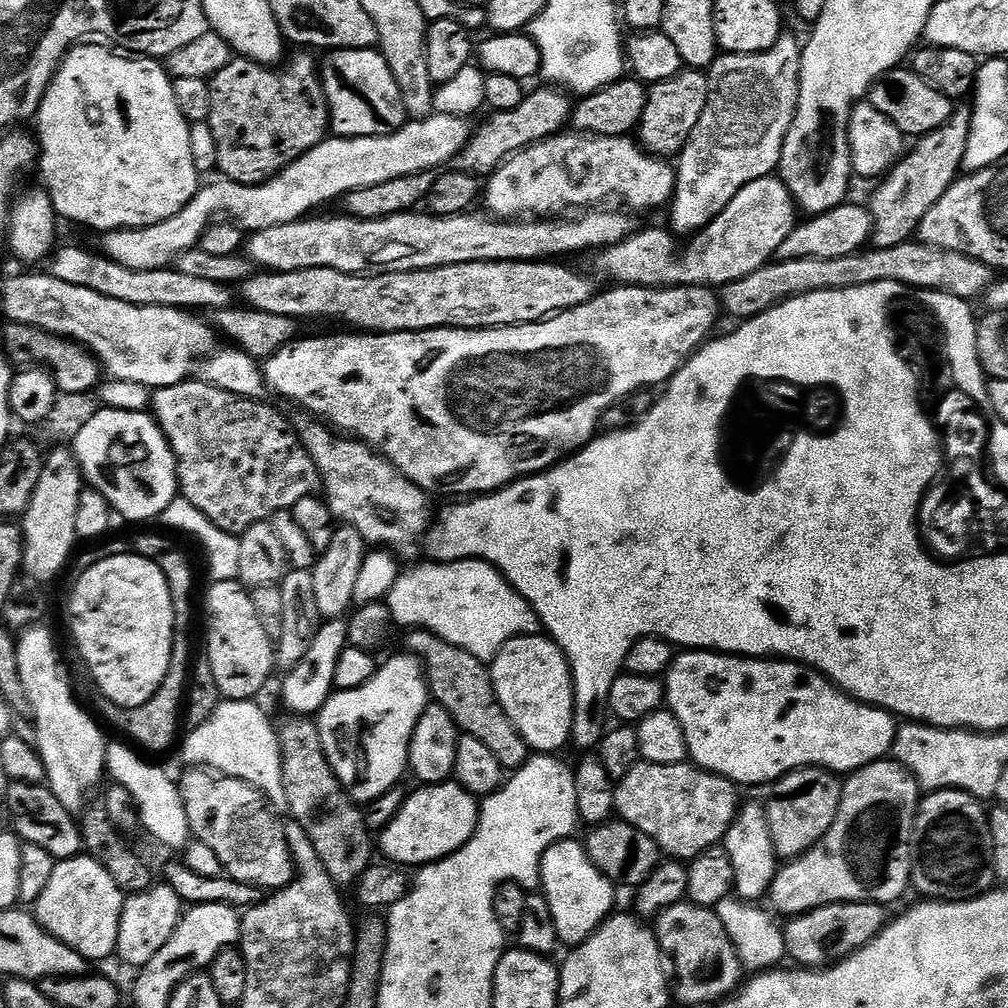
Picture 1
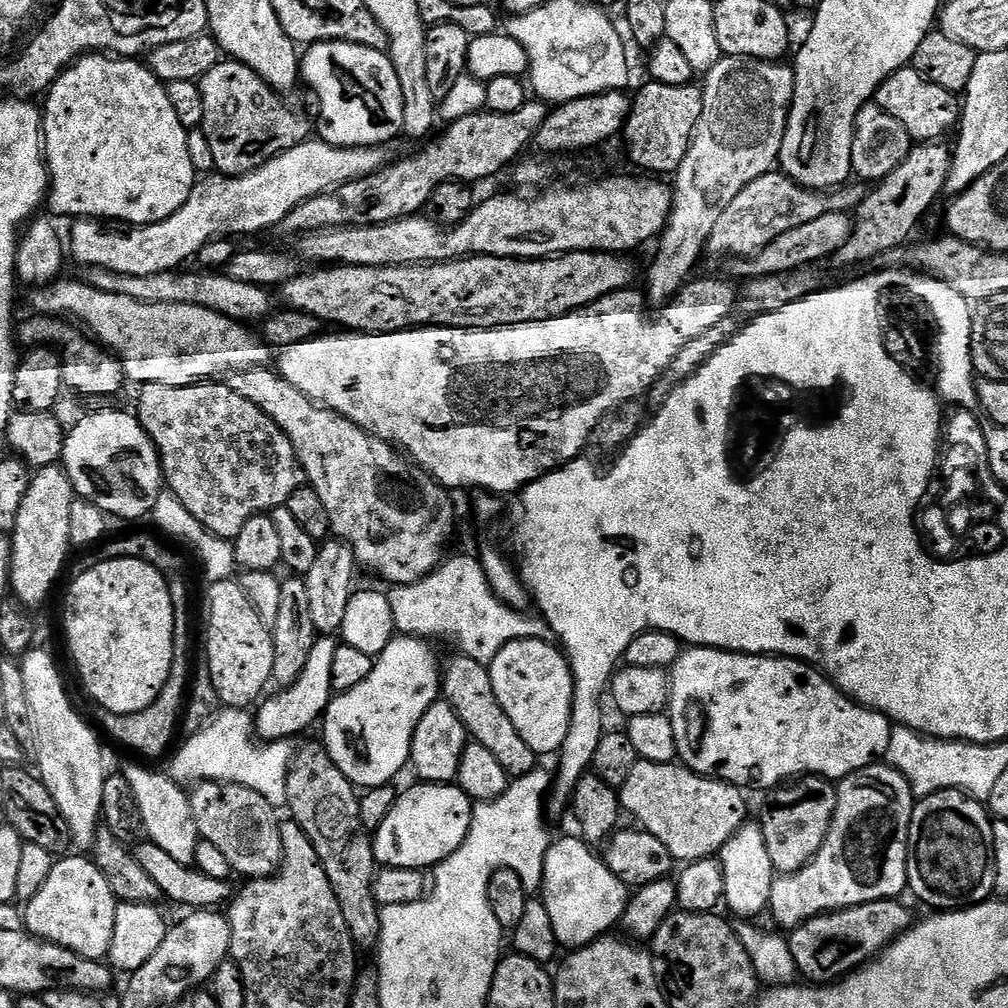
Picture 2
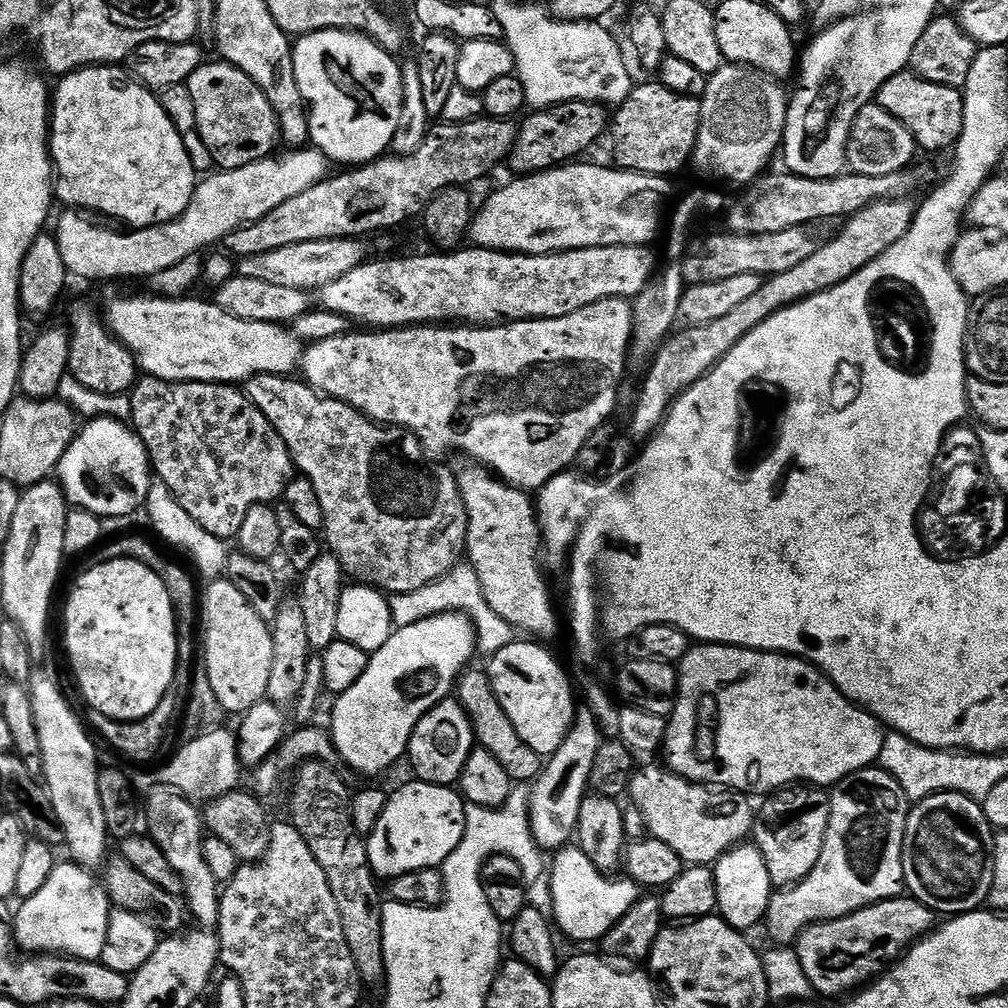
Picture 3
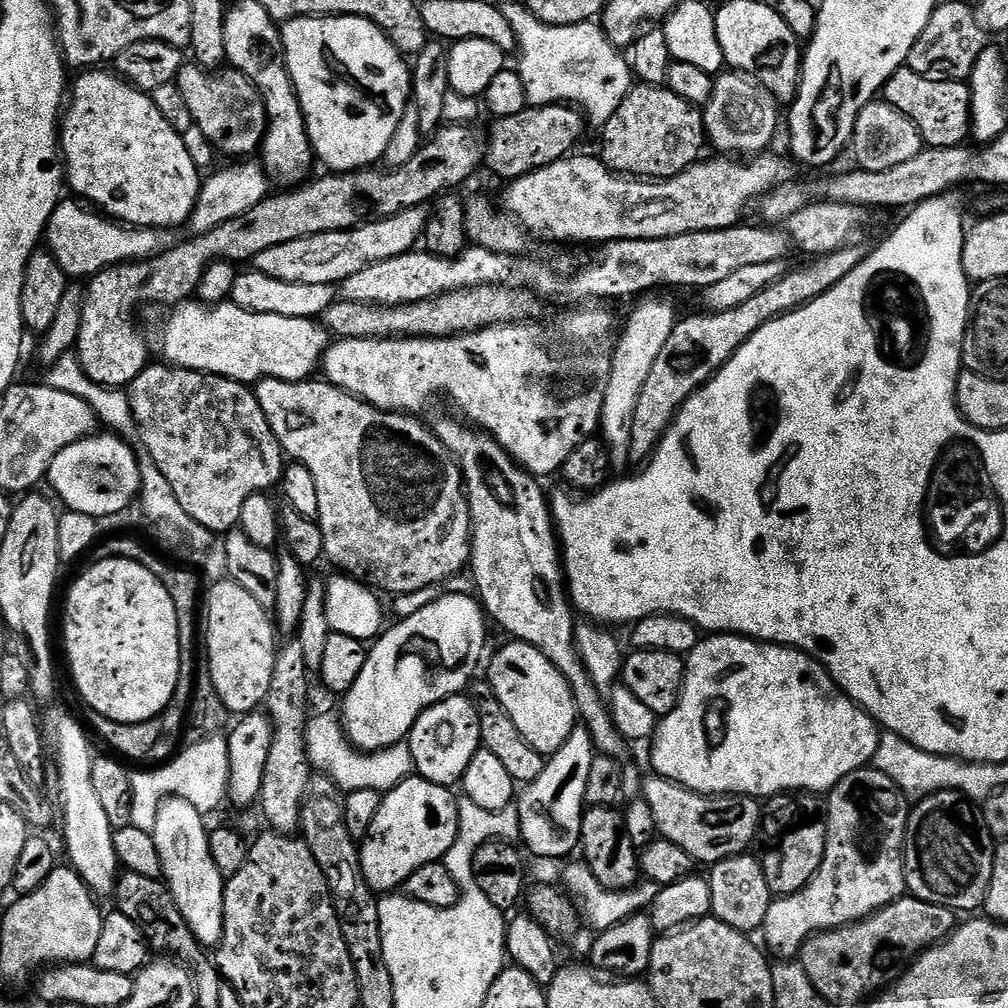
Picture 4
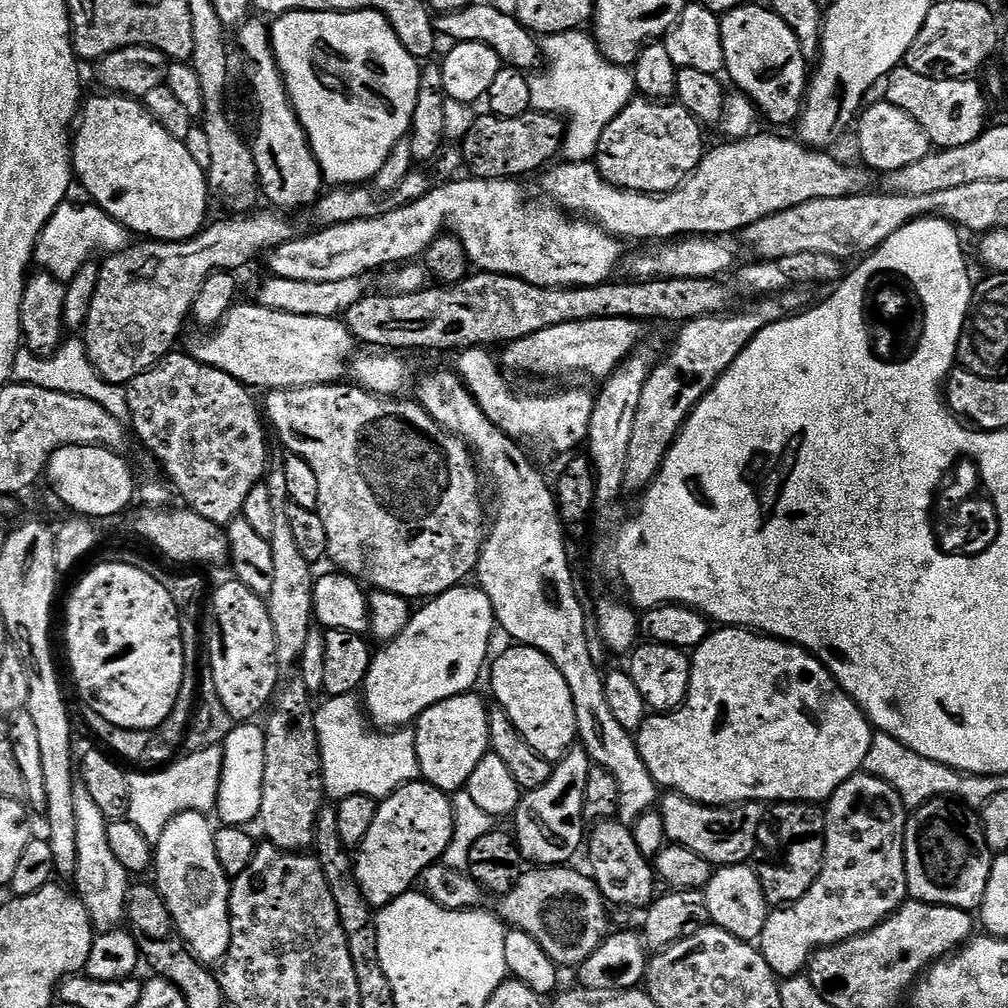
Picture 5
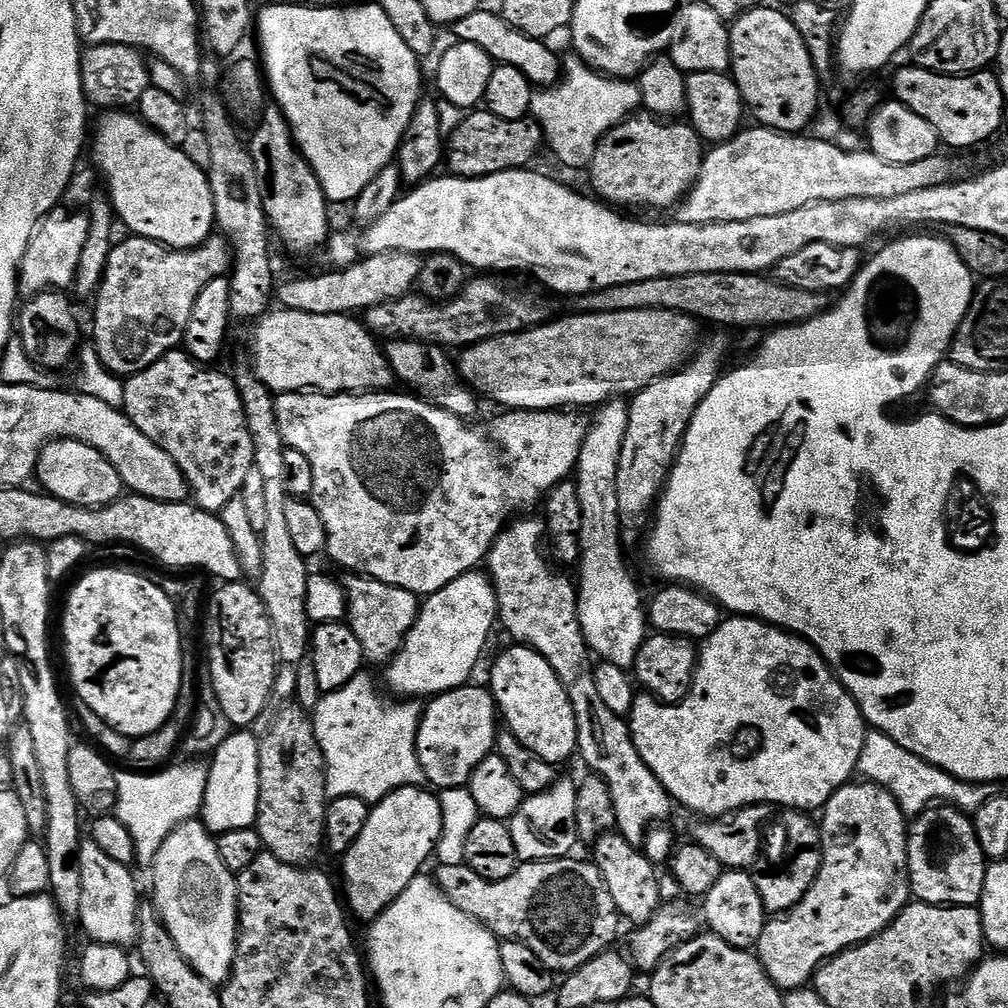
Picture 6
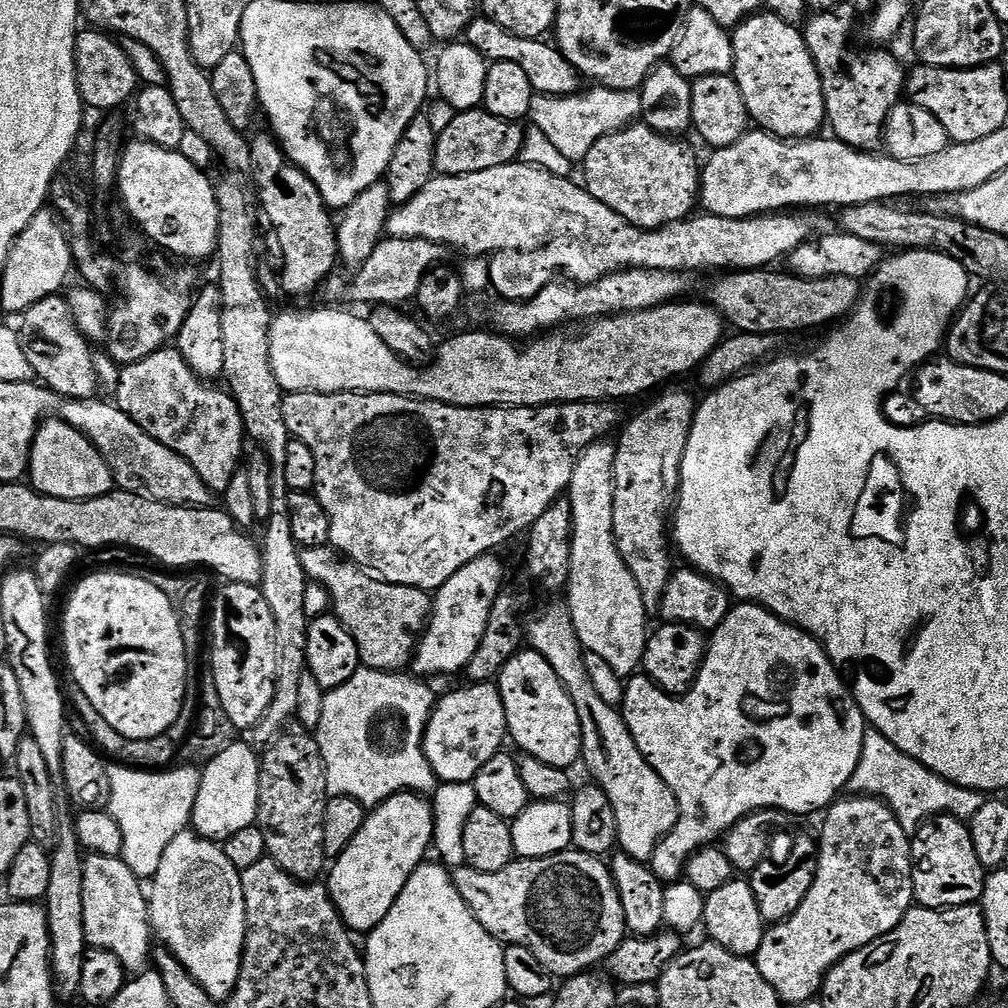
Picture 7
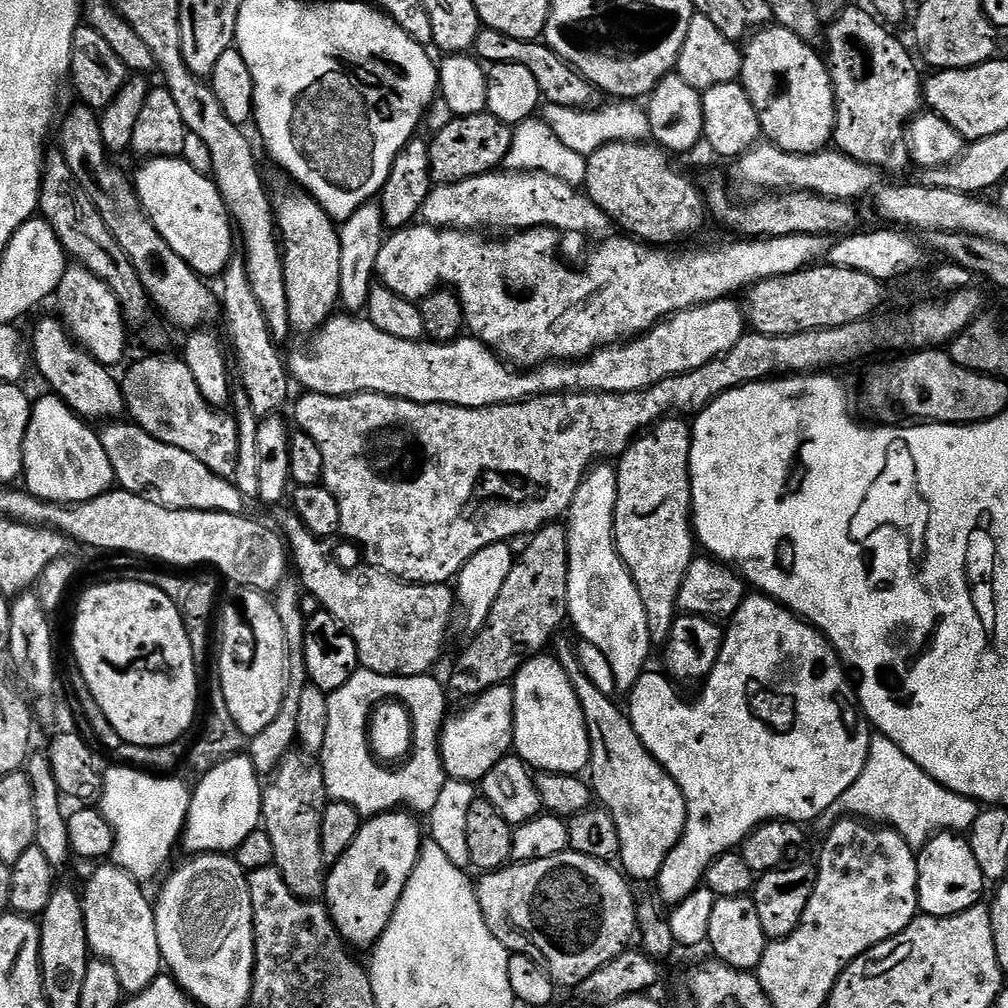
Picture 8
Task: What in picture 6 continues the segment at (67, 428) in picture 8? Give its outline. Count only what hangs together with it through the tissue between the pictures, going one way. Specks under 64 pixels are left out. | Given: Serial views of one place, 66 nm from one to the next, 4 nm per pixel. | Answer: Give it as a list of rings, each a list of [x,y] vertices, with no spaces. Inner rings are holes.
[[[52,440],[42,450],[36,463],[35,475],[40,476],[39,487],[49,496],[56,496],[71,504],[81,504],[84,508],[101,508],[113,504],[125,491],[122,478],[114,466],[98,450],[77,440]]]

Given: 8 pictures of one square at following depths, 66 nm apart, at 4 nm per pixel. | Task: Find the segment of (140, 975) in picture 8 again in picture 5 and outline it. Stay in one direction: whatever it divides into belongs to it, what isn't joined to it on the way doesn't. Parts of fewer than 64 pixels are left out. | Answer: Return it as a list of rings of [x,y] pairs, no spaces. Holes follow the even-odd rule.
[[[77,786],[74,790],[74,815],[78,822],[78,866],[74,877],[74,891],[90,914],[93,929],[119,929],[125,923],[128,910],[130,873],[123,868],[122,862],[118,862],[113,851],[110,850],[110,843],[107,837],[109,821],[104,819],[102,810],[98,810],[98,806],[94,806],[94,798],[90,798],[90,794],[86,794],[86,790],[82,786]]]

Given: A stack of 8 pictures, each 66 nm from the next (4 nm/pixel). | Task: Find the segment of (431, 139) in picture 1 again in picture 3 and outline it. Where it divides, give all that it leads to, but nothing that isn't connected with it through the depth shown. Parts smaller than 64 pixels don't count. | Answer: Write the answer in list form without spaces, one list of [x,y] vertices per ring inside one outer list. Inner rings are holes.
[[[288,150],[285,156],[279,156],[259,160],[238,170],[213,171],[213,176],[205,180],[203,177],[197,183],[190,206],[186,206],[182,215],[165,224],[115,232],[112,228],[91,224],[87,220],[89,217],[79,211],[65,211],[65,216],[54,229],[58,250],[62,250],[62,262],[66,262],[73,277],[81,276],[84,280],[130,280],[134,276],[151,278],[170,266],[176,266],[182,258],[203,253],[219,245],[216,244],[219,240],[220,243],[227,241],[228,236],[244,224],[266,218],[274,206],[282,206],[282,202],[302,194],[302,190],[310,190],[310,186],[329,175],[330,161],[321,152]]]

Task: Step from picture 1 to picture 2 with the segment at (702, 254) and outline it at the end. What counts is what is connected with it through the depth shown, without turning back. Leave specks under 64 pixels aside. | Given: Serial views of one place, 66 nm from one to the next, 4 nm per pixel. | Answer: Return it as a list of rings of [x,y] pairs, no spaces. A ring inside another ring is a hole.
[[[770,171],[762,178],[750,182],[750,186],[746,186],[746,190],[742,190],[742,194],[738,194],[738,198],[734,198],[726,210],[722,210],[708,238],[707,251],[712,251],[716,256],[731,258],[756,256],[761,249],[774,242],[774,238],[786,234],[786,230],[794,230],[794,226],[814,222],[814,218],[822,218],[822,214],[831,212],[855,213],[865,195],[865,185],[860,182],[849,182],[827,192],[815,192],[796,184],[783,171]]]

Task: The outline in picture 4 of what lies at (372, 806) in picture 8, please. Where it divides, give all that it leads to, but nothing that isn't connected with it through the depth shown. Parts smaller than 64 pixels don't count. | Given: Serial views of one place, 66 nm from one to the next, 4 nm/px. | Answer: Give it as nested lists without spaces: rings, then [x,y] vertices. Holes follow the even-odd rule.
[[[313,715],[309,719],[306,730],[306,750],[308,751],[308,761],[312,763],[313,769],[317,773],[329,776],[340,787],[340,791],[345,794],[354,790],[378,790],[383,794],[389,792],[391,788],[398,787],[414,772],[412,755],[407,743],[401,742],[389,748],[383,748],[380,752],[362,752],[348,740],[348,735],[344,732],[344,725],[337,717],[335,720],[332,716]]]

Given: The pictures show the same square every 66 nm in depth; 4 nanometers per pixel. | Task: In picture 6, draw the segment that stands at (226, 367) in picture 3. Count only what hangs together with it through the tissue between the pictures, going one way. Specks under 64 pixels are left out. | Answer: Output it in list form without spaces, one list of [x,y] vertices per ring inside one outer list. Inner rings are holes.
[[[272,310],[259,317],[254,327],[251,363],[256,377],[274,394],[309,390],[359,394],[393,387],[385,349],[379,348],[377,337],[351,315]]]

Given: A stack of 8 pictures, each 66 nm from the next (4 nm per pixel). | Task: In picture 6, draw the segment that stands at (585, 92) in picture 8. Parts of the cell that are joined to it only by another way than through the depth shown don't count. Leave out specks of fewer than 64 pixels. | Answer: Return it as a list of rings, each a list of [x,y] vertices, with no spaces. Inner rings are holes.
[[[481,10],[470,14],[462,18],[462,22],[451,25],[450,32],[456,35],[455,39],[459,42],[473,43],[474,46],[481,47],[496,64],[514,66],[514,70],[522,70],[522,74],[526,74],[528,81],[537,89],[551,88],[562,79],[562,60],[561,57],[556,57],[555,50],[547,48],[549,45],[545,41],[530,38],[522,34],[522,30],[510,26],[510,22],[506,22],[499,11]]]

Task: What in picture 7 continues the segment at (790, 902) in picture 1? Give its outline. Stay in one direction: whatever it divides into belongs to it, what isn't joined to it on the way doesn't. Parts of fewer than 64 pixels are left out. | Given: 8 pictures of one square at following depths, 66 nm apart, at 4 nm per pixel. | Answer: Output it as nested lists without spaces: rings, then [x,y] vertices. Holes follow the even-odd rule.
[[[852,796],[848,798],[850,800],[844,799],[837,799],[827,809],[826,815],[823,817],[823,819],[825,818],[824,829],[821,830],[820,836],[818,835],[820,857],[818,858],[818,866],[816,867],[816,877],[814,878],[814,886],[810,886],[810,894],[806,894],[806,902],[802,902],[802,906],[798,906],[798,910],[789,920],[784,920],[781,924],[771,925],[765,931],[764,937],[762,938],[762,946],[758,946],[754,957],[762,978],[766,978],[766,982],[770,982],[770,986],[779,994],[781,1001],[785,1005],[804,1004],[815,992],[817,995],[823,989],[824,975],[836,963],[842,958],[849,956],[851,952],[856,952],[860,948],[869,947],[887,936],[889,932],[893,932],[902,922],[902,918],[907,912],[914,907],[914,897],[912,895],[912,841],[910,839],[910,833],[899,824],[894,813],[881,800],[865,796]]]

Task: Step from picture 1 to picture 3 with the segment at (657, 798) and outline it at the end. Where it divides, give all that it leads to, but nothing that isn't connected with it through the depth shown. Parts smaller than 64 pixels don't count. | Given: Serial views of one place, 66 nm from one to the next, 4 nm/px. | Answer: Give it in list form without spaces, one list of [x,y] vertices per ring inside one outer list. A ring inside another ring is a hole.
[[[637,767],[632,774],[632,781],[628,787],[628,796],[634,807],[640,811],[644,824],[648,827],[647,835],[653,840],[666,842],[678,858],[684,860],[688,866],[712,866],[717,860],[721,860],[731,848],[743,844],[752,835],[752,824],[756,820],[754,804],[747,795],[742,792],[731,790],[717,790],[707,784],[694,784],[686,777],[680,776],[677,772],[667,767],[661,768],[640,768]]]

